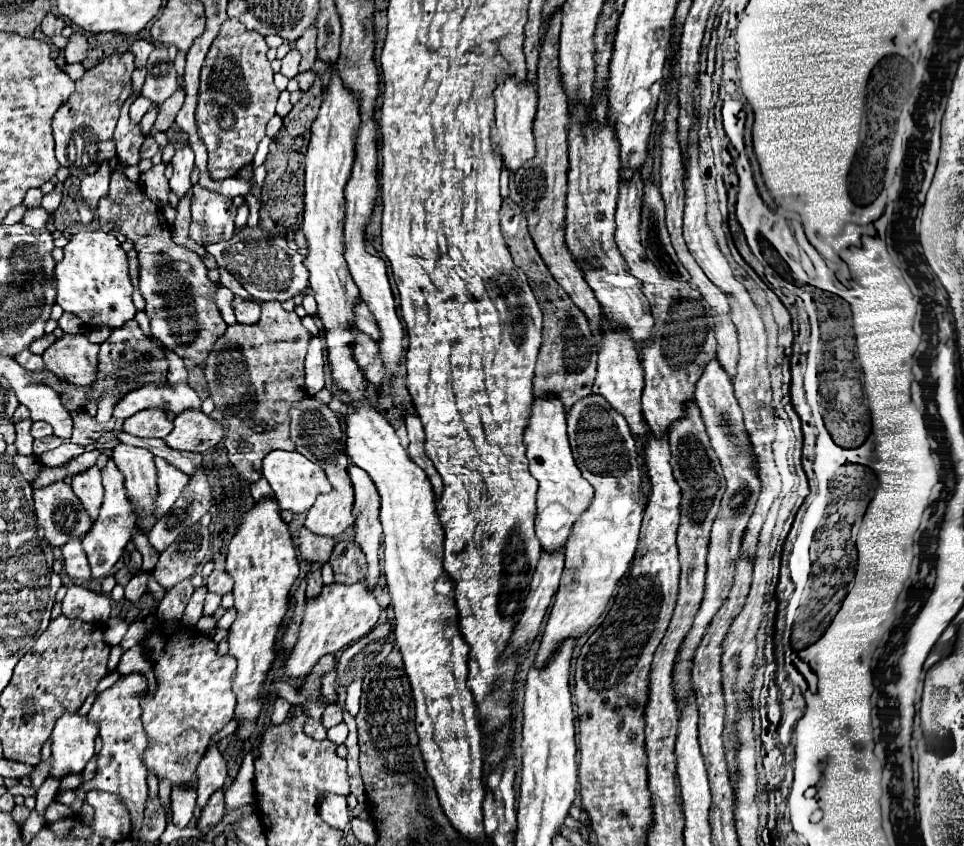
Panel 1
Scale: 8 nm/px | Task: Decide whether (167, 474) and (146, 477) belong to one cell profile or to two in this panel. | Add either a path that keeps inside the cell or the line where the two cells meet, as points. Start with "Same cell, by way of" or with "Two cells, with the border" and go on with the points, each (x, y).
Two cells, with the border (155, 457), (154, 462), (157, 470), (157, 485), (159, 492), (159, 494), (157, 495), (157, 500), (154, 508), (154, 516), (156, 517), (157, 521)

